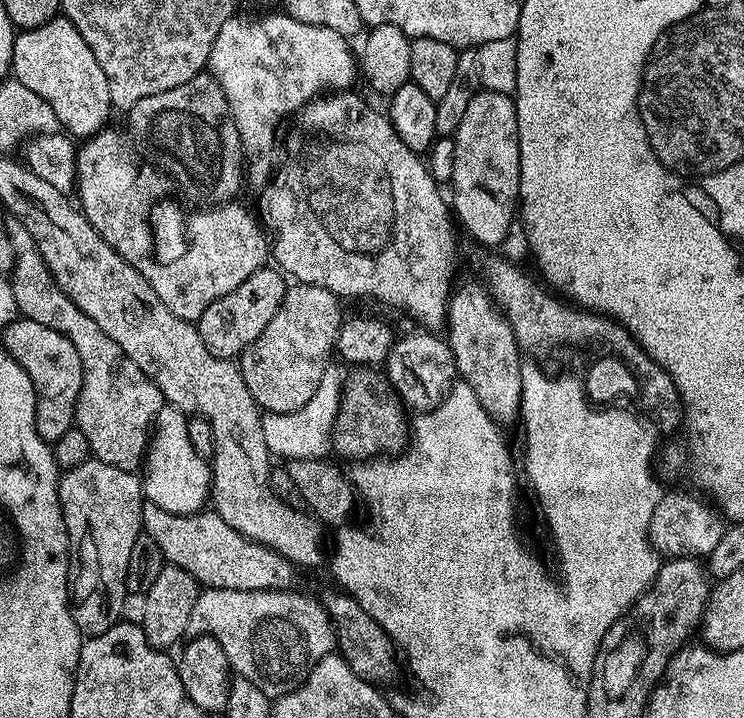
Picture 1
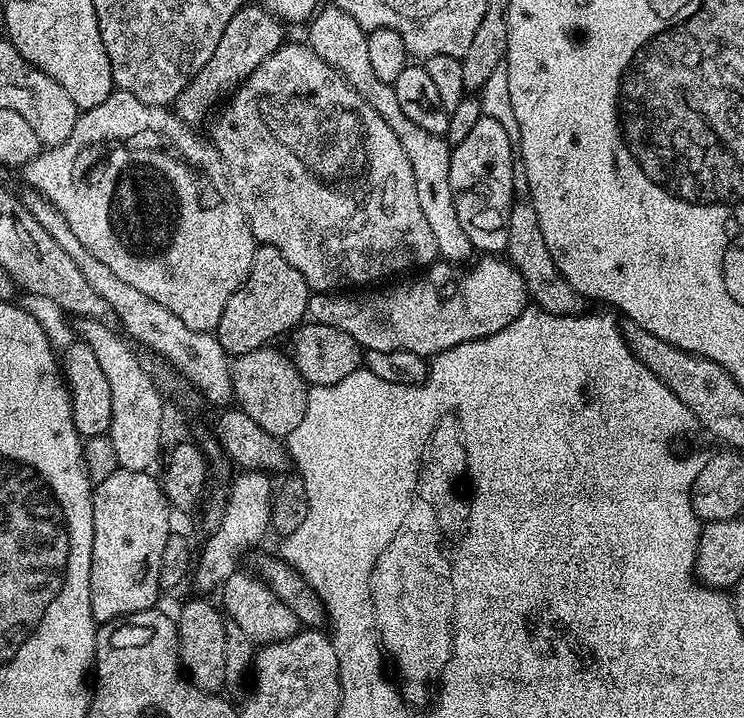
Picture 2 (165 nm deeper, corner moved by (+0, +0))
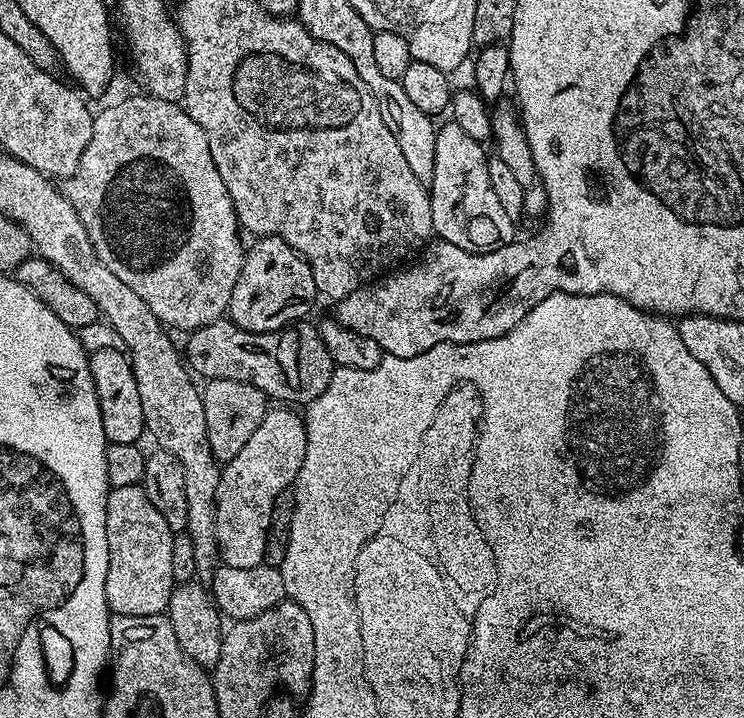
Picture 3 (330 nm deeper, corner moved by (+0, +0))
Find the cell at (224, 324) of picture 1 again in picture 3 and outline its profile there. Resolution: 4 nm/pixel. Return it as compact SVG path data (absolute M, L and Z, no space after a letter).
M261 236L247 245L241 273L234 284L227 319L247 332L273 332L299 321L318 300L310 266L289 244L277 236Z

